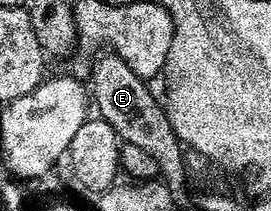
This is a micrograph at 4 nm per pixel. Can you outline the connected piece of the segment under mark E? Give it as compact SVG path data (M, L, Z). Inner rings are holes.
M103 51L103 56L94 64L90 72L89 87L92 89L92 104L97 115L105 119L115 128L122 144L140 146L140 150L156 158L158 176L171 192L181 194L186 188L187 159L184 157L184 146L172 130L172 122L168 118L165 107L150 93L151 85L141 80L115 52Z

